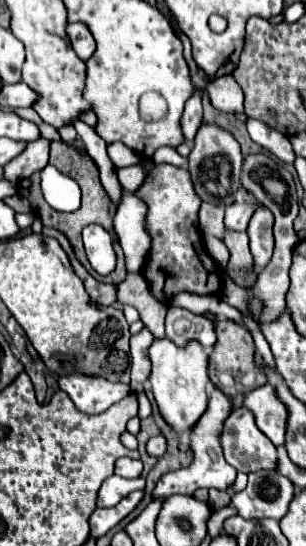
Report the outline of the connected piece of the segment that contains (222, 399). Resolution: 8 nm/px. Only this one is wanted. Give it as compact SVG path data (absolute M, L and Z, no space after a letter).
M218 389L212 391L210 395L210 403L206 409L206 415L202 417L202 421L198 421L198 425L194 425L194 433L190 433L192 439L192 451L194 451L194 463L178 469L178 471L170 471L166 475L160 477L160 481L156 483L154 491L152 491L152 499L166 499L170 495L182 493L182 495L192 495L196 489L200 487L216 487L220 491L228 491L234 481L236 481L236 469L232 465L226 463L224 455L222 455L222 447L220 447L220 431L224 425L224 419L230 415L230 399L220 393Z

